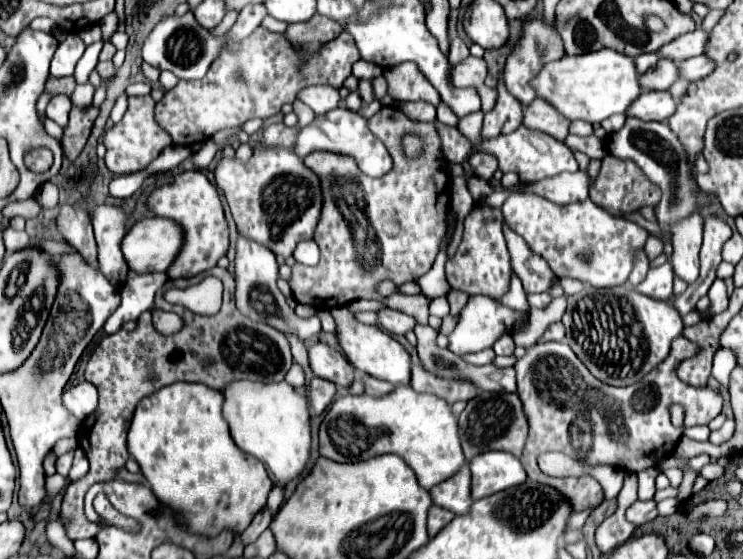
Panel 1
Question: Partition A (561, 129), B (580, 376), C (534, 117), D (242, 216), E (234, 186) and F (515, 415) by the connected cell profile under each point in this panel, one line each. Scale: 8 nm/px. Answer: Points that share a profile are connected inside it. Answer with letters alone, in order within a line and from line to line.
A C
B
D E
F

